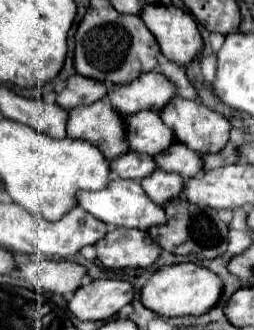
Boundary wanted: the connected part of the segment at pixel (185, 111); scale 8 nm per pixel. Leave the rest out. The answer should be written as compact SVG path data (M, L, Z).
M176 96L174 100L170 100L166 104L166 108L162 110L160 118L164 120L164 124L174 132L176 140L180 140L182 144L186 144L190 150L196 150L200 154L216 154L220 152L228 140L230 140L230 130L232 124L228 118L224 118L222 114L206 108L202 102L192 102L192 100L182 100L180 96Z

